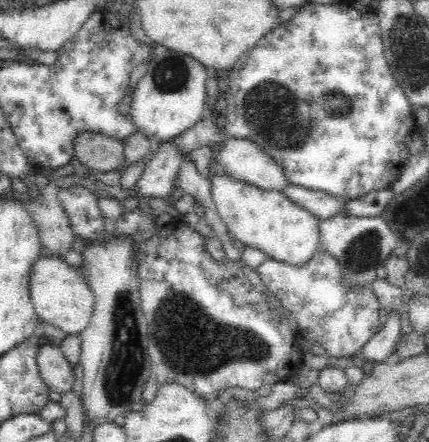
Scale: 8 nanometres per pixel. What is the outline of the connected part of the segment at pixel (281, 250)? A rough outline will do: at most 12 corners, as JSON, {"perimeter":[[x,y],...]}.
{"perimeter":[[212,171],[239,246],[292,266],[319,252],[319,222],[282,192]]}

